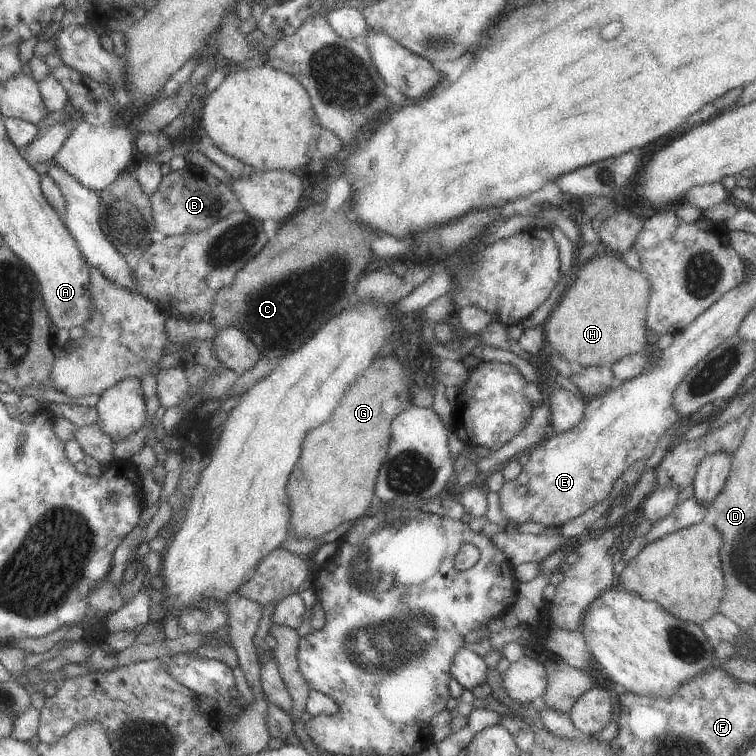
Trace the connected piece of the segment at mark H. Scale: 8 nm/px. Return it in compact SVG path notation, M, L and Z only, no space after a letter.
M606 251L603 256L592 254L587 260L585 260L585 262L574 265L570 281L565 286L565 289L561 293L559 300L557 300L557 304L552 307L552 309L548 312L546 319L541 324L547 350L559 355L561 358L569 362L573 367L610 367L614 362L621 360L621 358L624 356L640 353L643 351L643 347L647 343L647 340L644 338L644 326L649 290L650 286L647 278L641 274L641 271L629 268L629 266L627 266L627 264L625 264L623 261L623 258L619 258L615 253L608 251Z

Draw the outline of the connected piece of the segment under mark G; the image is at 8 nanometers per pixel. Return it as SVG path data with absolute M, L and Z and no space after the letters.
M387 356L387 358L375 358L365 370L363 378L349 386L343 398L339 398L337 406L329 414L325 422L321 422L313 428L309 428L303 434L299 456L289 473L285 492L289 500L289 524L295 534L295 539L313 539L322 536L329 530L333 530L343 522L353 520L375 500L373 486L376 476L387 450L389 442L389 424L394 416L403 412L412 405L409 384L411 380L403 372L403 366L399 360Z

